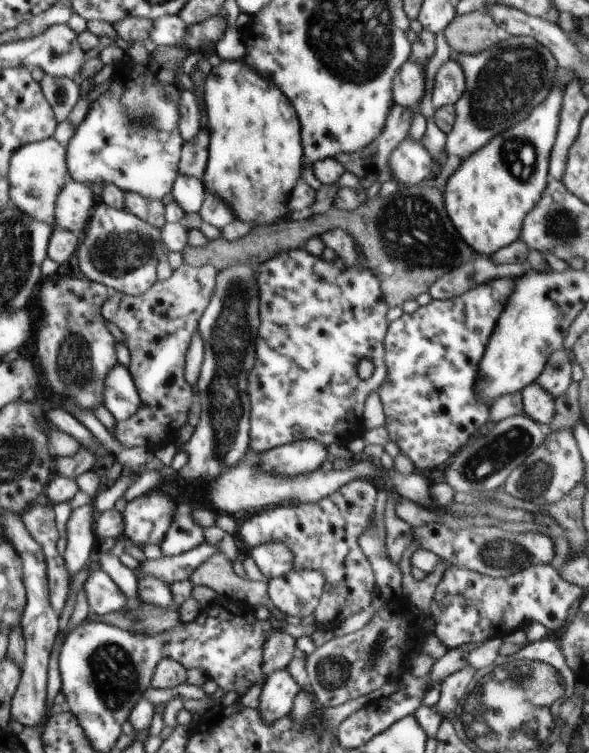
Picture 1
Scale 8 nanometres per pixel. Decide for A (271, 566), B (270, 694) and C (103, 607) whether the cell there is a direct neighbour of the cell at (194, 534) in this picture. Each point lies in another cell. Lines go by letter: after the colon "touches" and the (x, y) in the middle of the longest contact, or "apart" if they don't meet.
A: apart
B: apart
C: apart

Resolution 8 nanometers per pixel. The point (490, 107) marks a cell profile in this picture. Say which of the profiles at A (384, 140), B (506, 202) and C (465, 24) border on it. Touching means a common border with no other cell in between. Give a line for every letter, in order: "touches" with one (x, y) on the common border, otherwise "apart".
A: apart
B: touches (510, 126)
C: touches (480, 51)

